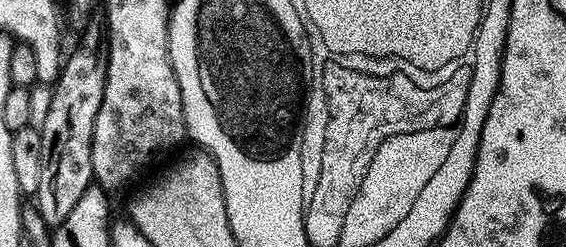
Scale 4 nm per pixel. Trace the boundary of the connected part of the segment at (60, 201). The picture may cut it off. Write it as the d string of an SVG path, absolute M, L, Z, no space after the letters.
M100 18L93 19L85 27L85 32L81 35L81 44L74 49L73 52L68 52L67 58L61 65L61 76L57 78L56 83L52 84L51 91L53 96L49 99L49 108L45 111L45 116L42 117L41 123L39 119L39 130L43 137L43 169L39 172L39 189L35 196L35 209L43 217L46 228L56 229L64 219L71 213L71 209L75 209L75 204L79 202L79 197L83 197L83 193L94 182L93 166L91 165L91 139L95 133L95 119L99 117L99 105L103 105L103 89L107 85L107 61L109 60L109 52L107 50L107 32Z

